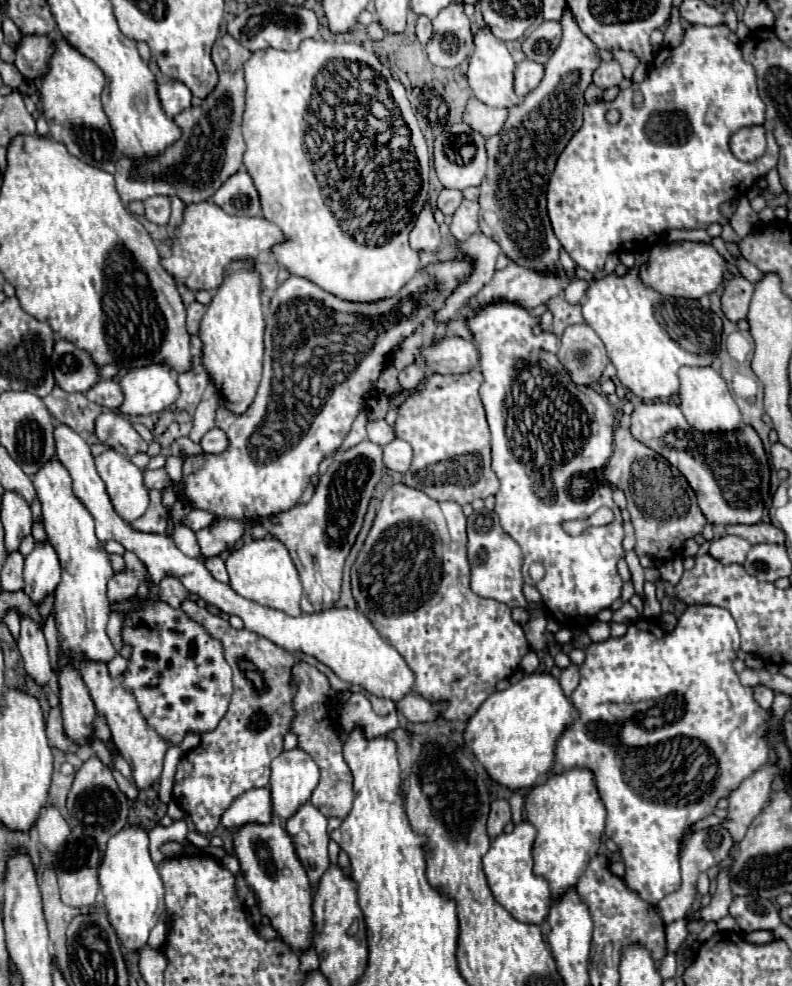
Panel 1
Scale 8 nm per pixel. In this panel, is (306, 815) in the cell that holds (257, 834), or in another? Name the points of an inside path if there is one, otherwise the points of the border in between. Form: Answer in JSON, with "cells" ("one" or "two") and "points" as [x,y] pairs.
{"cells":"two","points":[[282,823],[283,828],[286,828],[288,835],[292,837],[296,855],[302,867],[306,870],[311,888],[314,889]]}

